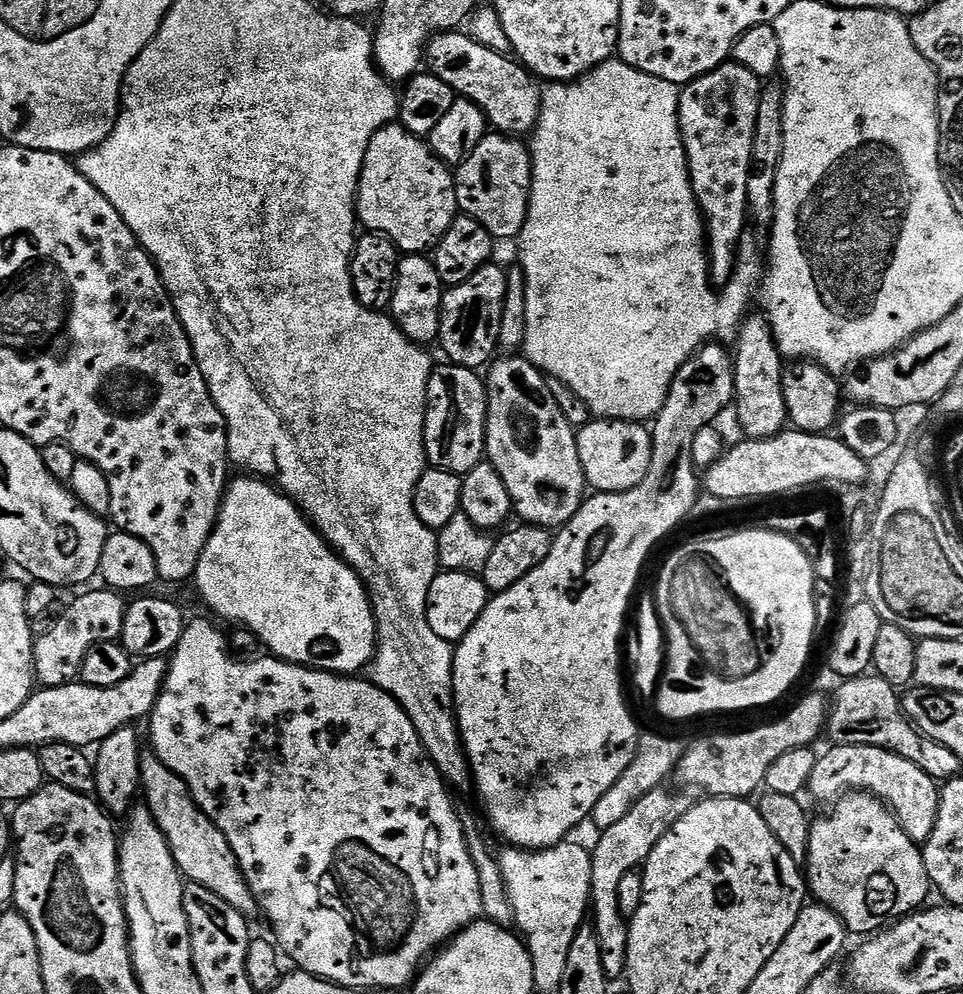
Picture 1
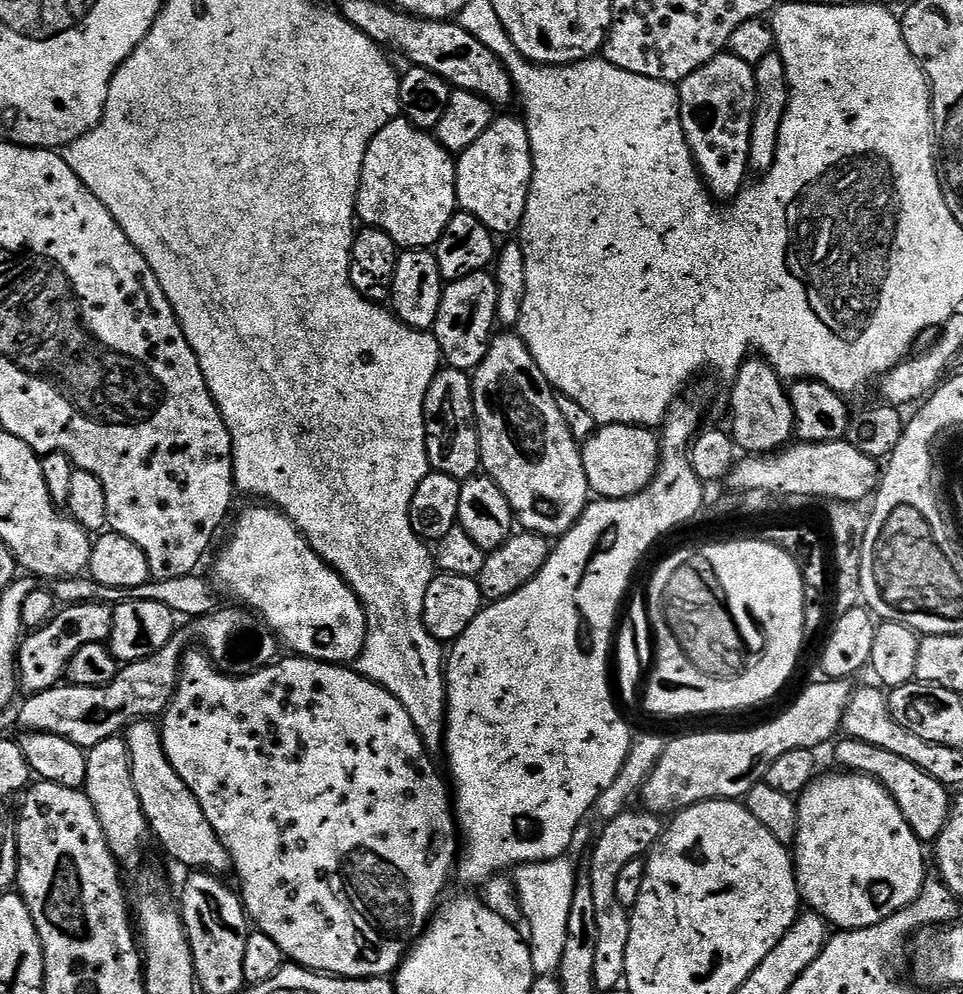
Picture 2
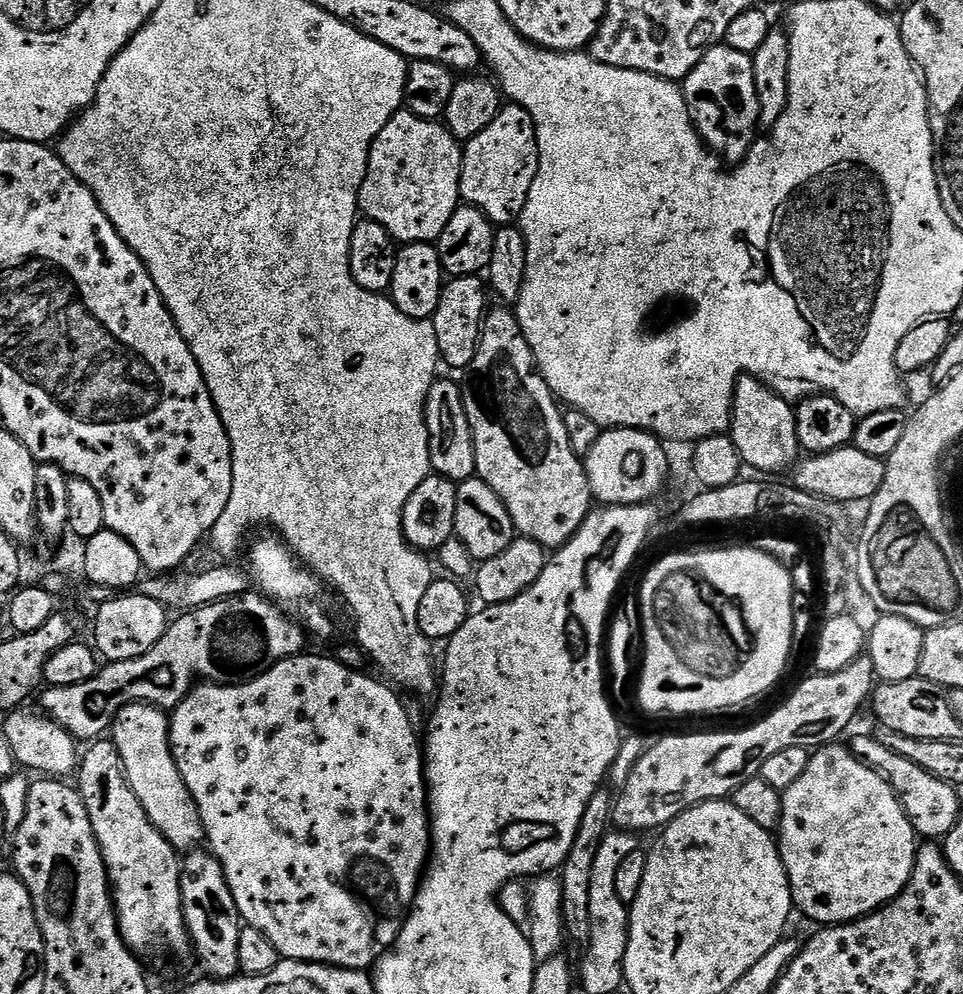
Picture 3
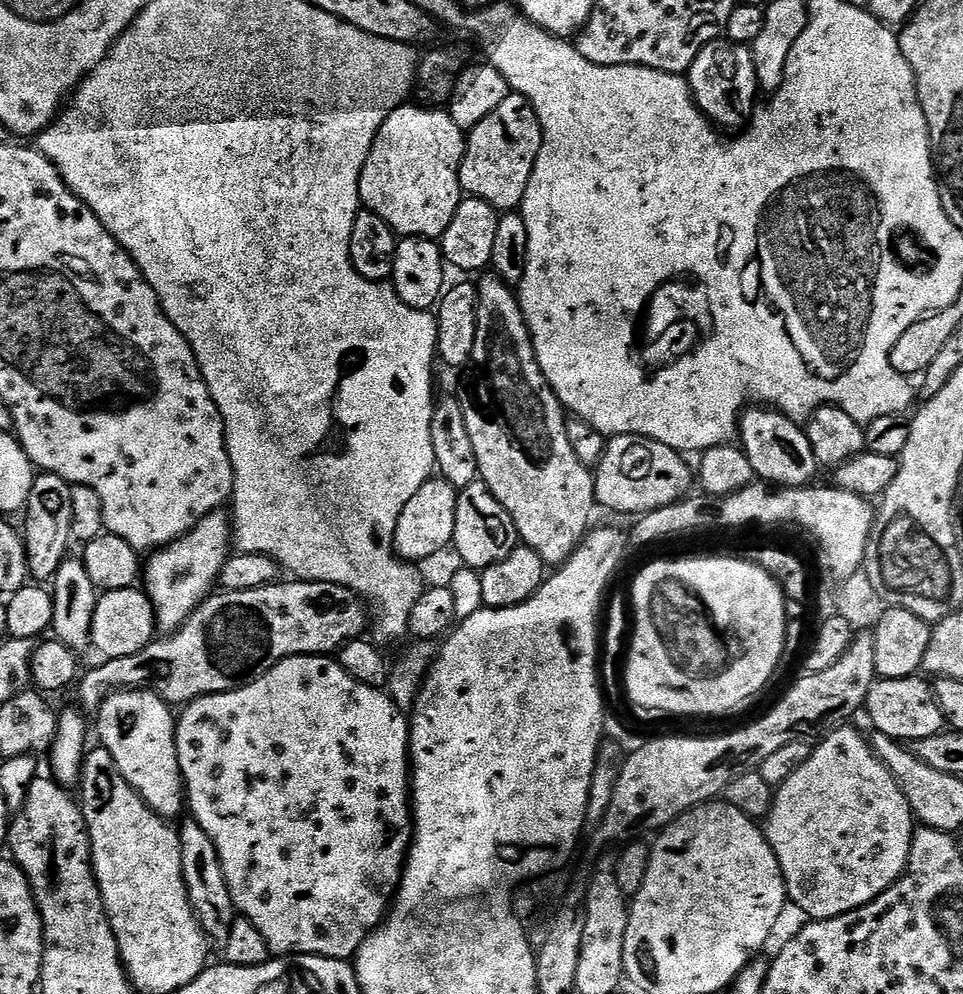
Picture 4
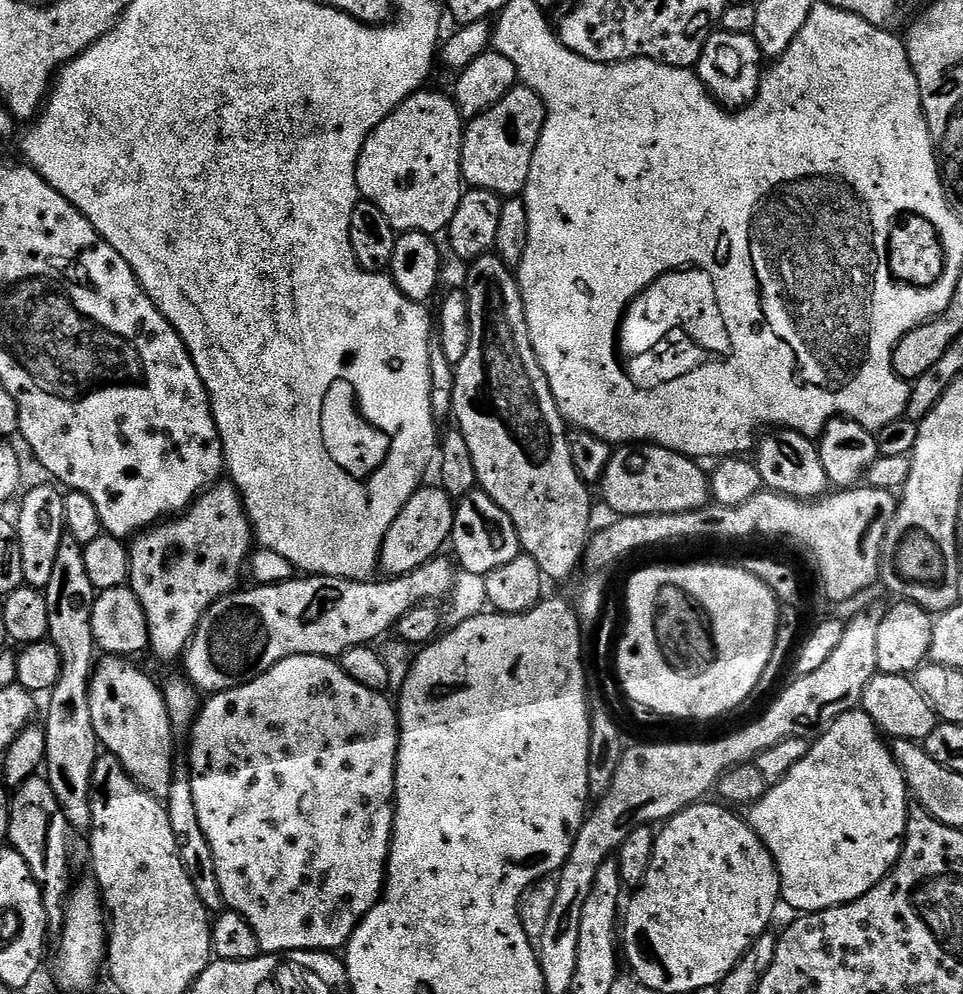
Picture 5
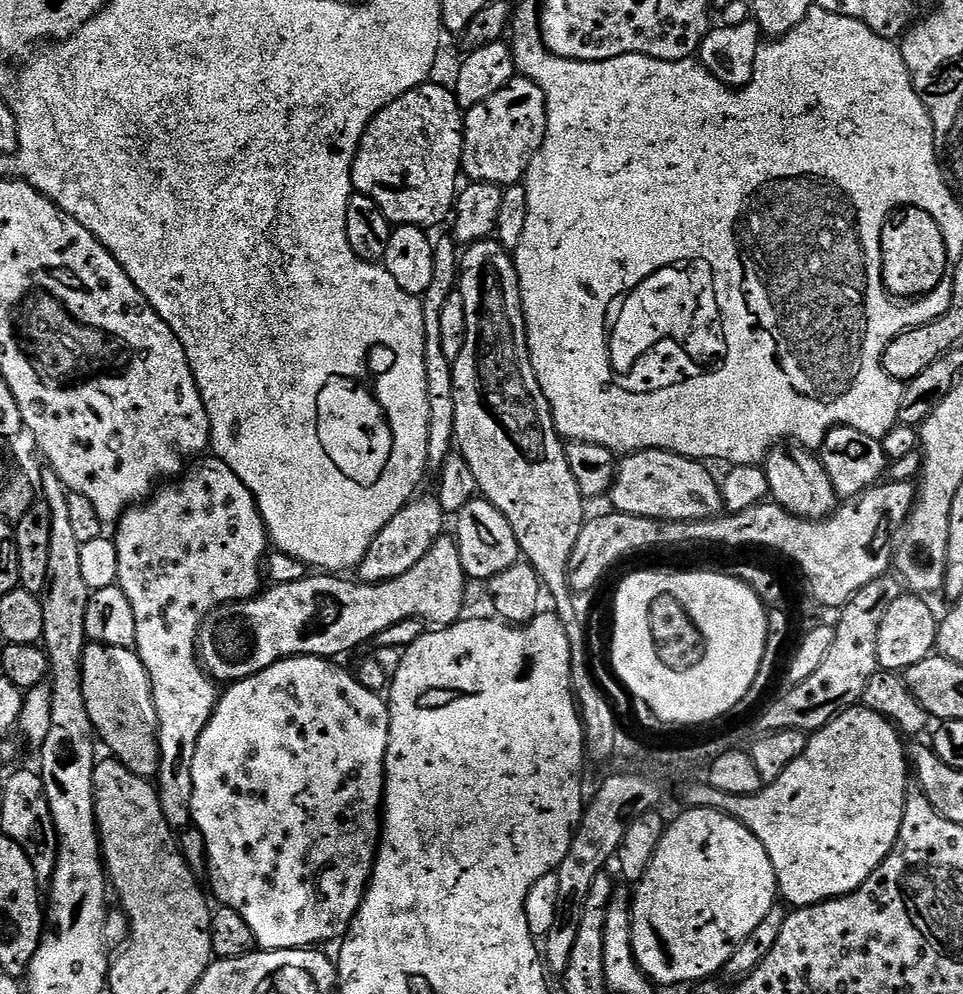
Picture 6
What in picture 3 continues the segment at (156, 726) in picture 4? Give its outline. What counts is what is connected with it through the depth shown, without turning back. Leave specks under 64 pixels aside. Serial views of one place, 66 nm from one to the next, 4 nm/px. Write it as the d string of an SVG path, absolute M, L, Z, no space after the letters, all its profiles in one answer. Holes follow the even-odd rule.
M125 704L112 720L110 739L122 758L130 790L134 790L138 802L142 802L142 810L146 810L146 818L154 822L177 853L187 854L199 849L206 837L198 806L178 770L178 762L174 762L169 723L170 716L165 709L152 704Z

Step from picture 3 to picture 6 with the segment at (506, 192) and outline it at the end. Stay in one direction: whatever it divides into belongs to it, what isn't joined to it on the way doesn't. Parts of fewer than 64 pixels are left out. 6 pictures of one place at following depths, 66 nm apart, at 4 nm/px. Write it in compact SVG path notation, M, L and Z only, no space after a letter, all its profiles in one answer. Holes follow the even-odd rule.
M522 75L513 76L498 94L464 112L464 149L460 166L472 182L507 186L523 181L534 154L546 138L548 107L544 91Z

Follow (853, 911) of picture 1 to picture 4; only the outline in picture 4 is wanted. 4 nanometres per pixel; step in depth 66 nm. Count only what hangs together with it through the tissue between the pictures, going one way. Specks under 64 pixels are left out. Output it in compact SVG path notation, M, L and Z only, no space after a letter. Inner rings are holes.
M841 726L835 732L830 732L823 737L813 747L810 758L806 758L806 762L802 762L802 766L798 766L798 770L794 770L794 774L790 774L790 778L786 778L782 787L775 789L772 808L768 811L762 824L762 831L768 840L770 850L774 850L774 854L778 858L778 866L784 871L784 887L788 889L788 900L796 903L808 915L809 921L838 918L850 910L858 910L862 906L874 902L874 898L878 898L878 894L885 892L893 882L903 876L904 870L908 866L908 855L912 852L914 817L906 794L900 789L898 781L892 777L888 767L876 757L866 736L848 727L852 726Z

